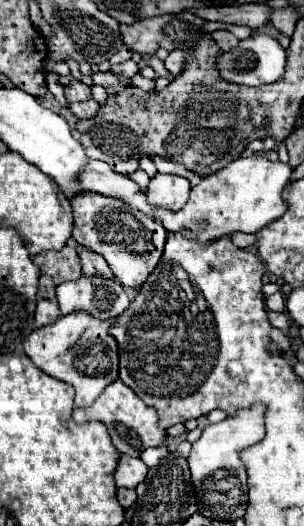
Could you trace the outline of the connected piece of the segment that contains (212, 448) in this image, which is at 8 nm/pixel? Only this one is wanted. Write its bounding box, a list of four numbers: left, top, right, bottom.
[188,405,264,507]

